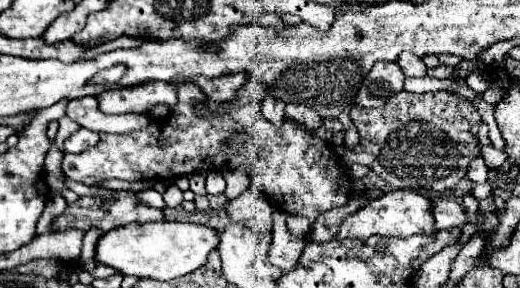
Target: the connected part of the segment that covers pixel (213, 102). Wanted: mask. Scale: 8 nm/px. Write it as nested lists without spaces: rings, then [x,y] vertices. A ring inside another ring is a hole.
[[[229,74],[229,76],[221,76],[215,80],[207,80],[207,78],[197,78],[193,80],[193,84],[197,84],[205,94],[207,94],[207,106],[209,108],[217,108],[221,102],[233,100],[233,92],[237,92],[237,88],[241,88],[249,78],[245,74]]]

